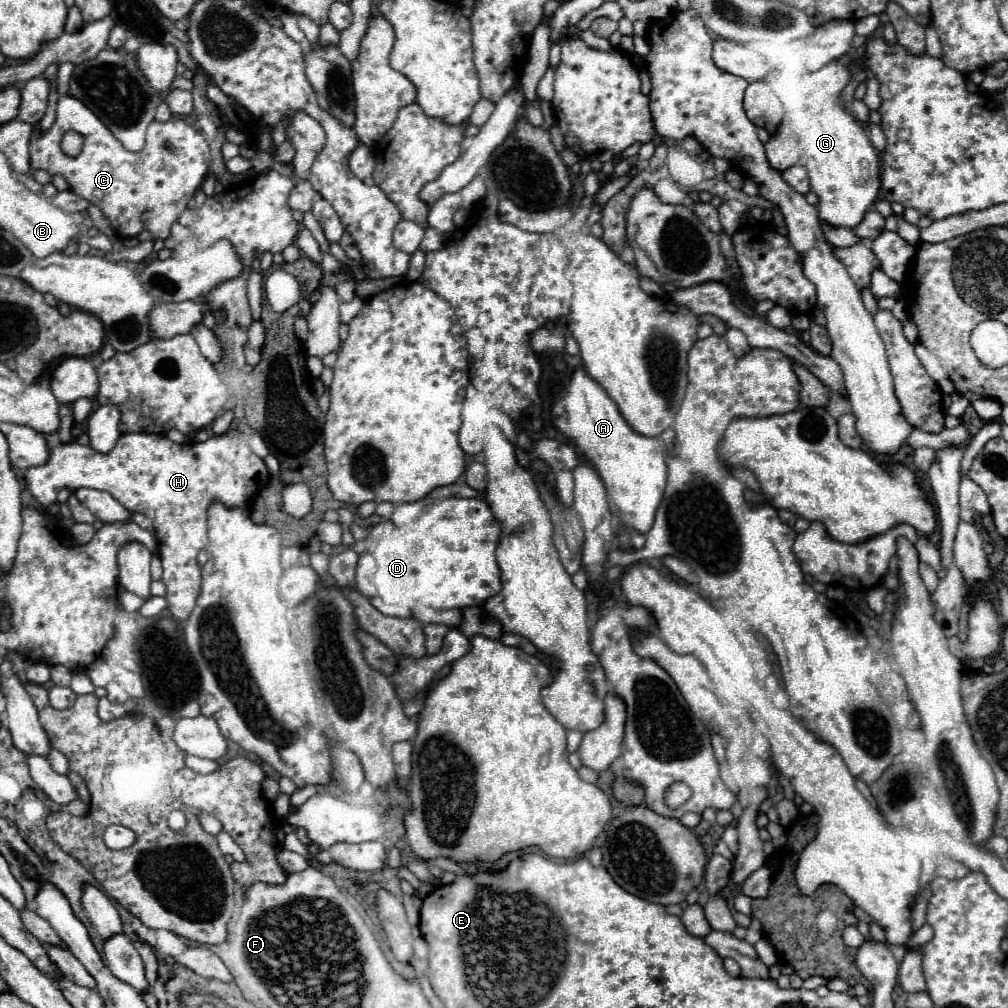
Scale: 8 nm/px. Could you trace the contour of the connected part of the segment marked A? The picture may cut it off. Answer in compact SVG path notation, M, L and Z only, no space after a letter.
M576 369L552 405L554 425L574 441L578 451L594 465L604 479L610 501L620 511L626 527L646 533L654 525L656 509L666 487L666 455L656 437L636 433L622 417L616 403L584 369Z

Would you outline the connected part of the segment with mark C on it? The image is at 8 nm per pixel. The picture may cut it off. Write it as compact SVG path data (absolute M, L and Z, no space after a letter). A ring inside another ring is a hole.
M62 95L58 99L56 107L56 121L48 133L40 133L38 129L34 131L30 139L30 165L32 169L44 169L50 175L62 175L70 189L80 195L82 199L94 203L100 207L100 211L110 219L110 225L116 233L120 233L120 239L126 237L136 237L140 231L148 229L154 239L166 239L170 235L172 223L180 217L180 213L186 209L186 203L194 197L194 193L200 189L206 173L208 173L208 163L210 163L210 147L204 139L204 135L186 123L184 119L172 117L164 123L152 121L146 133L146 147L138 153L132 153L124 149L124 145L112 135L112 131L76 97ZM66 131L78 131L84 135L84 147L78 157L68 157L60 149L60 141Z

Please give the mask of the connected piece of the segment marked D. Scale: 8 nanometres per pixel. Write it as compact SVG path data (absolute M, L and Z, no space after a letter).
M442 499L436 501L418 519L402 527L396 527L392 521L380 521L372 527L372 531L378 531L374 539L368 535L364 541L358 541L354 549L358 553L374 555L374 571L370 581L376 587L376 595L370 599L370 603L376 609L384 603L408 607L426 605L432 609L466 609L484 603L484 599L500 591L500 569L494 555L500 539L500 523L492 513L488 513L488 503L482 499Z

